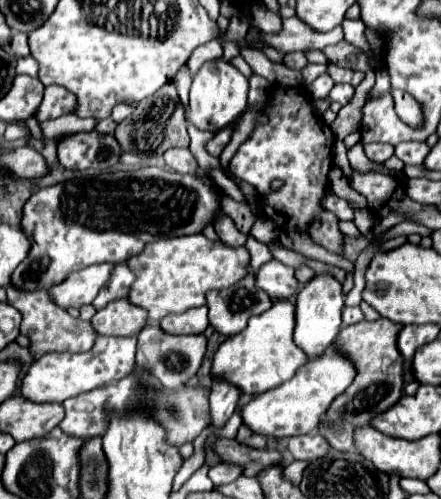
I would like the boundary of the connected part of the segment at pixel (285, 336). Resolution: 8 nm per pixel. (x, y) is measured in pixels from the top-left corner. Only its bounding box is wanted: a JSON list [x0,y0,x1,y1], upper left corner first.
[212,299,308,393]

